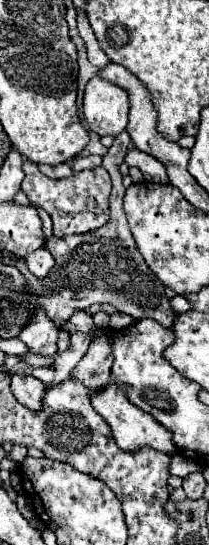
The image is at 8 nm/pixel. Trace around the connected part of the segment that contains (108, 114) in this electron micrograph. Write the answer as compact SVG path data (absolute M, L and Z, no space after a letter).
M94 77L88 81L84 91L84 117L88 127L104 135L118 135L128 125L128 111L130 101L124 89L118 85L110 85L108 81L102 81L100 77Z

